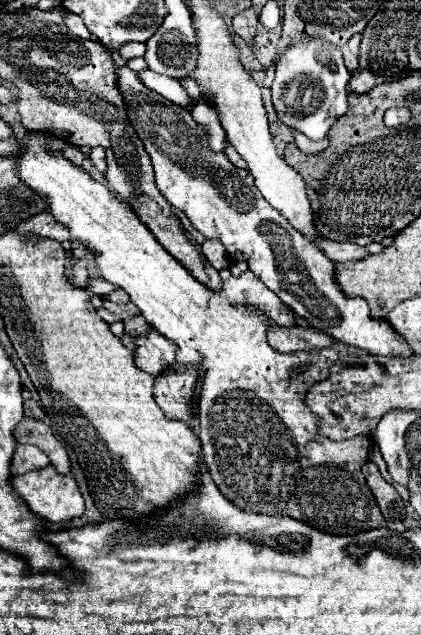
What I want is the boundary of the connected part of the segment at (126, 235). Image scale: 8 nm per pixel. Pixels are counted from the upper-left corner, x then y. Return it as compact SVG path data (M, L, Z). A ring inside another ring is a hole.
M30 132L26 138L22 138L22 152L16 156L22 182L48 198L50 214L70 230L70 240L86 244L96 254L100 276L124 288L130 300L140 308L140 314L146 318L146 322L160 334L176 342L176 360L180 364L194 364L196 370L200 370L202 366L198 362L200 358L204 358L206 376L198 402L200 442L204 464L208 466L208 472L220 492L242 510L262 514L288 514L290 518L296 518L330 534L356 534L380 526L384 528L386 522L360 470L368 462L368 450L372 444L370 438L356 436L344 442L334 442L318 436L318 418L304 404L304 396L310 386L328 376L330 364L340 360L342 356L354 356L356 352L360 352L360 348L336 342L336 346L312 352L276 352L266 342L268 322L276 322L278 326L294 326L296 322L294 314L274 292L264 286L258 276L246 270L240 276L228 278L220 292L208 290L194 276L190 276L178 260L168 256L168 252L156 242L152 232L132 212L132 208L116 200L114 192L110 192L106 184L96 182L86 170L68 162L62 154L50 156L50 152L46 152L44 148L44 142L46 134L42 132ZM294 366L310 366L310 370L292 374L290 368Z

